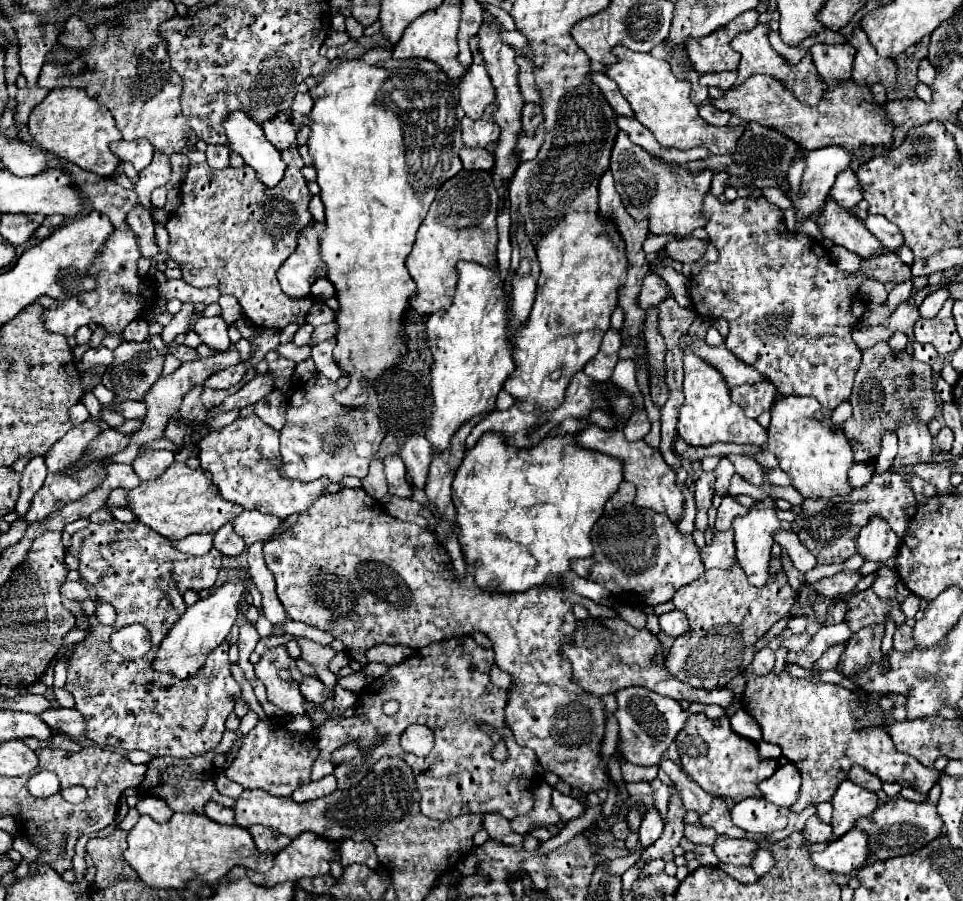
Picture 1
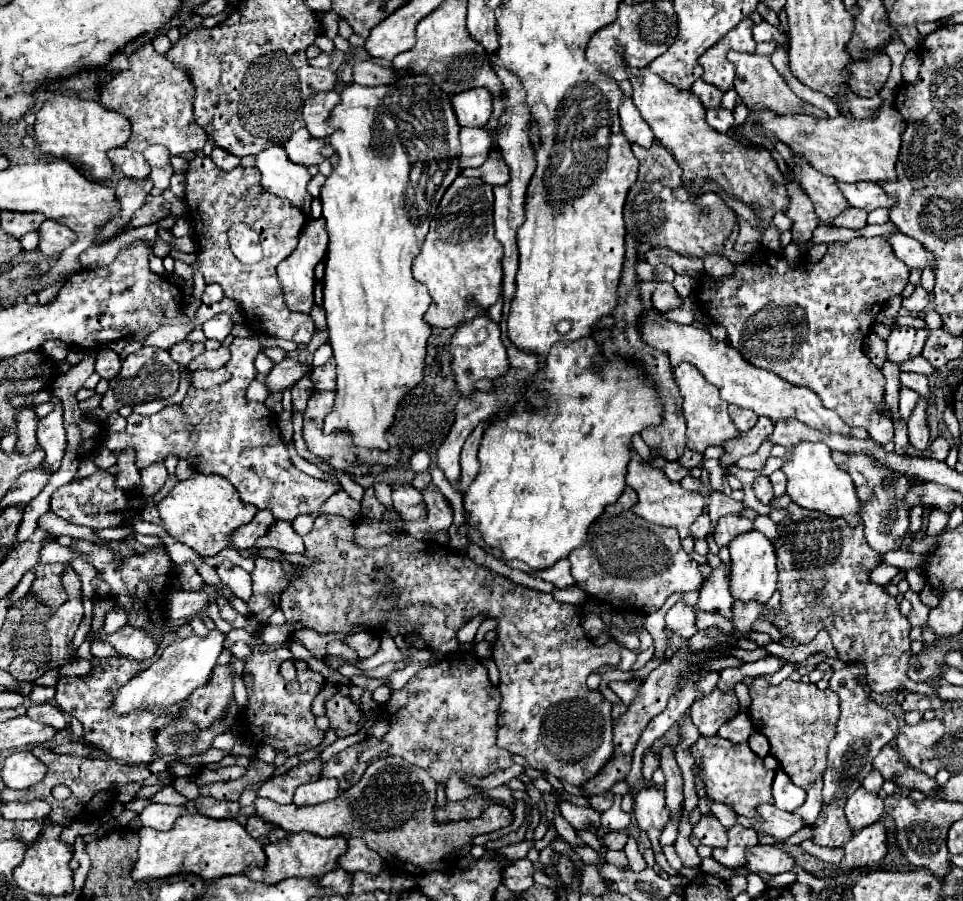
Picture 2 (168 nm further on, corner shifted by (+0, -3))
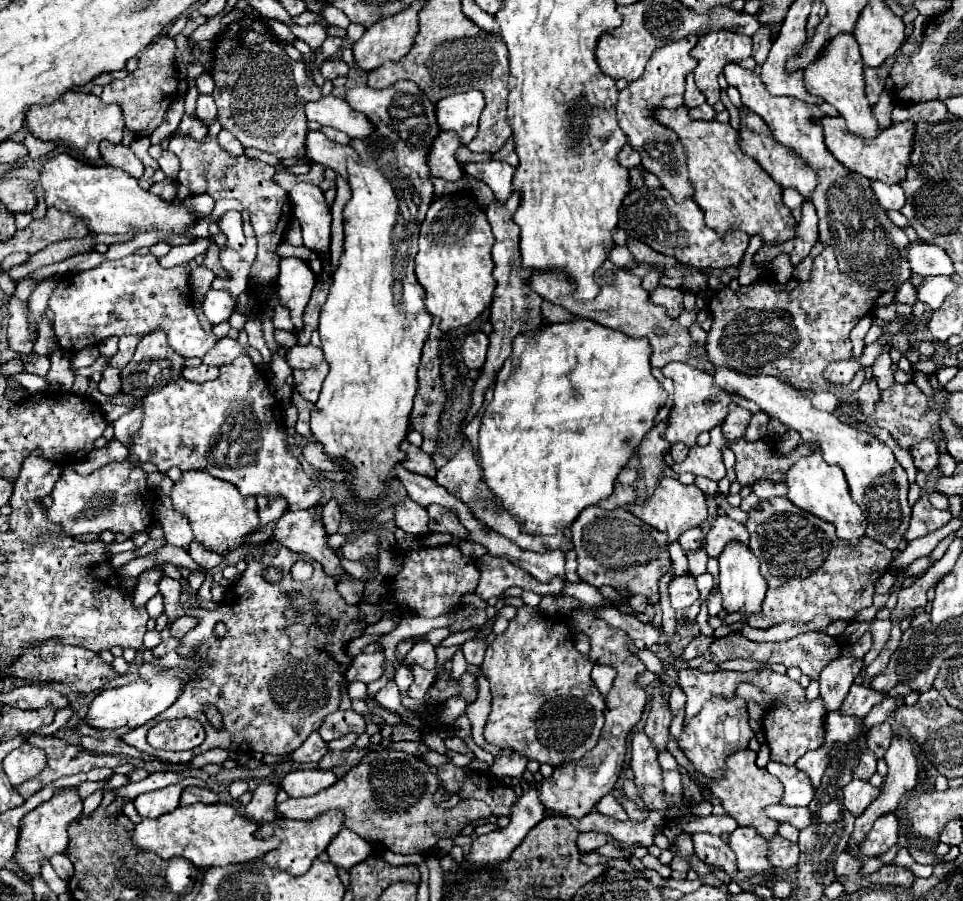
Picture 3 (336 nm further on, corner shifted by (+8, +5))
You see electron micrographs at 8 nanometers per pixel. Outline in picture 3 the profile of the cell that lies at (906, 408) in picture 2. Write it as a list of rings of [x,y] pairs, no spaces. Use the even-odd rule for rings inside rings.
[[[884,352],[884,356],[880,356],[880,360],[876,360],[876,364],[872,366],[874,370],[874,378],[880,384],[880,390],[892,388],[892,384],[896,384],[894,380],[894,372],[892,372],[892,360],[890,354]]]

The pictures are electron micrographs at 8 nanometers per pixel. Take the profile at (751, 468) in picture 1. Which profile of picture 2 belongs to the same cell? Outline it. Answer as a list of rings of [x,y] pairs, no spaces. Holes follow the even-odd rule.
[[[760,476],[760,482],[754,484],[754,492],[758,494],[758,500],[764,502],[764,504],[770,504],[770,500],[774,498],[774,490],[772,490],[772,484],[766,476]]]

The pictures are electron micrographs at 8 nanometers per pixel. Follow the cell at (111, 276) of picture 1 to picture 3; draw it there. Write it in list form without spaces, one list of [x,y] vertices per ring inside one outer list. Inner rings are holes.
[[[130,254],[122,260],[106,260],[96,268],[64,276],[54,288],[48,306],[54,312],[54,334],[66,352],[76,353],[86,346],[96,346],[108,336],[144,334],[162,326],[176,354],[202,358],[218,338],[210,330],[202,330],[190,306],[188,292],[188,272],[180,266],[166,270],[160,268],[158,258],[152,254]]]

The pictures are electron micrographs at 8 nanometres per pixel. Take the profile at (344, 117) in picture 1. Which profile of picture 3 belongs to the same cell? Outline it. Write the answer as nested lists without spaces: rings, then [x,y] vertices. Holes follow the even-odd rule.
[[[400,80],[392,88],[382,90],[354,84],[346,90],[346,102],[354,110],[366,114],[374,132],[364,140],[350,140],[350,146],[358,152],[360,160],[348,158],[346,162],[352,196],[342,210],[344,246],[338,268],[332,274],[332,286],[322,306],[318,328],[330,372],[316,402],[318,410],[312,410],[310,428],[314,438],[324,444],[328,456],[344,456],[354,466],[348,482],[358,498],[378,500],[386,488],[384,484],[394,476],[392,466],[404,460],[404,452],[400,452],[398,444],[406,438],[408,414],[412,412],[418,388],[416,372],[422,344],[432,324],[432,316],[424,304],[424,288],[414,276],[414,256],[418,252],[420,224],[434,196],[432,176],[426,162],[440,128],[436,122],[436,104],[410,80]]]

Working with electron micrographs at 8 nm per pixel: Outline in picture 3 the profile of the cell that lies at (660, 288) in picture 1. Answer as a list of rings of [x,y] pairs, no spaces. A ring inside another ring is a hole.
[[[656,286],[656,290],[650,294],[650,302],[668,308],[668,314],[674,318],[684,310],[682,298],[684,294],[680,288],[666,288],[666,286]]]

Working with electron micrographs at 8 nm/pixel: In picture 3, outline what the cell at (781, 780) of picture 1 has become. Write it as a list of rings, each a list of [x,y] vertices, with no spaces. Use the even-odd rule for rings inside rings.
[[[768,762],[766,770],[772,776],[776,776],[784,786],[780,804],[786,804],[786,806],[808,806],[810,804],[810,800],[814,798],[814,788],[812,784],[808,784],[808,778],[804,776],[804,772],[800,772],[796,766],[780,766],[776,762]]]

